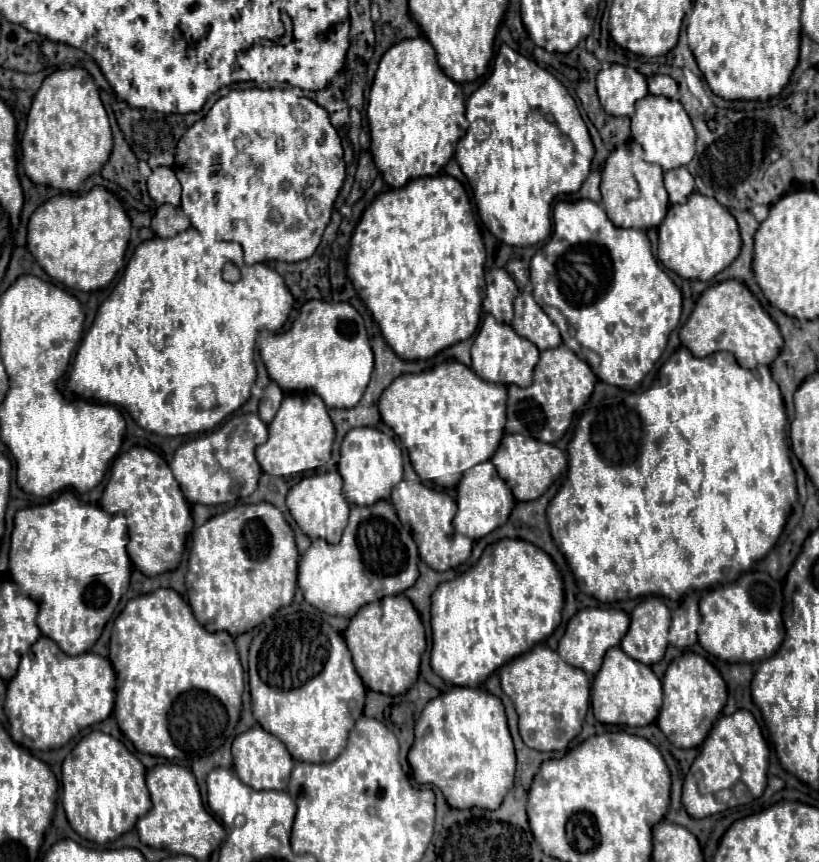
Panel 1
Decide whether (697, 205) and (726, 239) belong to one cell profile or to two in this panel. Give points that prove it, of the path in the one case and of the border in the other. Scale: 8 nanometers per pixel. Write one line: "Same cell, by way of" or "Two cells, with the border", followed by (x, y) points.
Same cell, by way of (717, 215)

